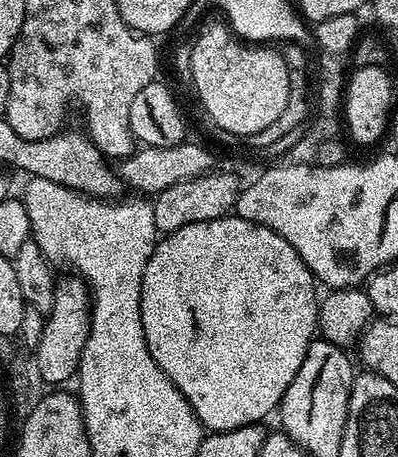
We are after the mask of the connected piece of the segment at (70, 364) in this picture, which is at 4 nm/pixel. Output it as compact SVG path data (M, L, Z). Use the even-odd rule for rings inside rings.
M78 276L62 277L55 283L52 310L46 314L44 332L34 349L34 367L40 372L48 386L60 386L77 373L84 343L91 332L91 310L93 297L87 281Z

